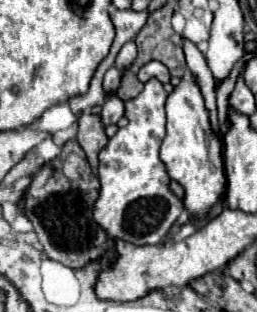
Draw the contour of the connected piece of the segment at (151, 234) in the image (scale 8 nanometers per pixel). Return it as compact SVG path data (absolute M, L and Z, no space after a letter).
M153 78L145 84L143 92L125 102L125 118L129 124L107 142L99 152L99 196L93 206L93 220L109 232L113 240L125 240L131 244L159 244L169 228L183 214L183 202L169 190L169 176L165 164L159 160L159 146L165 138L165 100L167 92L163 84Z

